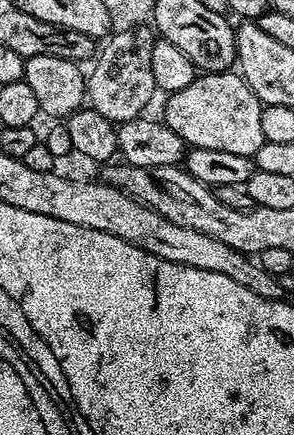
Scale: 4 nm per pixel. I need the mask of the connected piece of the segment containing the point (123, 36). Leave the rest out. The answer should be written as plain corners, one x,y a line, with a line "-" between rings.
147,26
131,31
114,31
104,41
103,47
92,65
92,67
94,66
93,73
91,71
88,73
88,103
112,124
120,126
126,124
128,120
142,115
146,111
145,107
153,100
153,92
158,91
153,69
154,39
154,31

